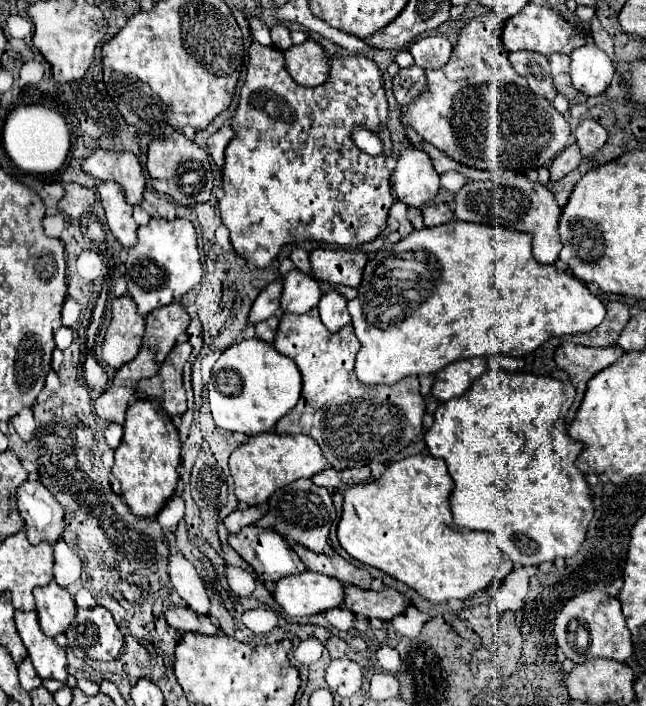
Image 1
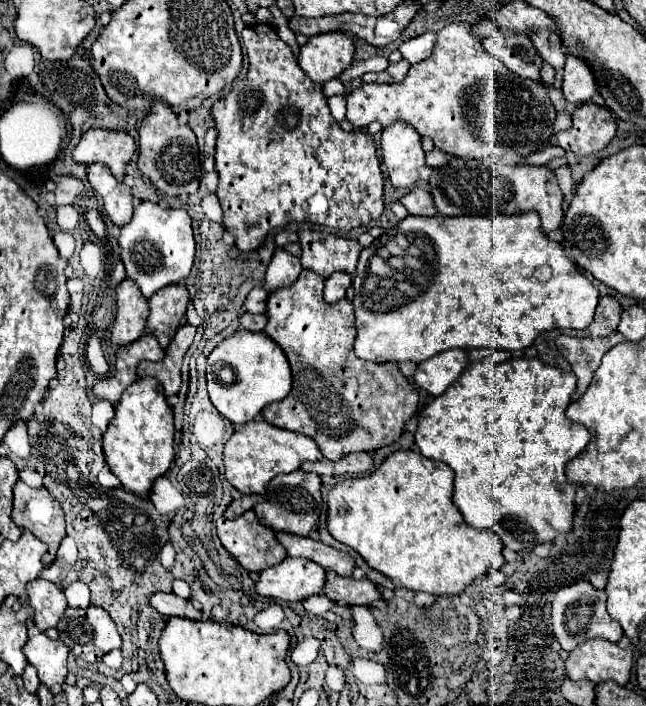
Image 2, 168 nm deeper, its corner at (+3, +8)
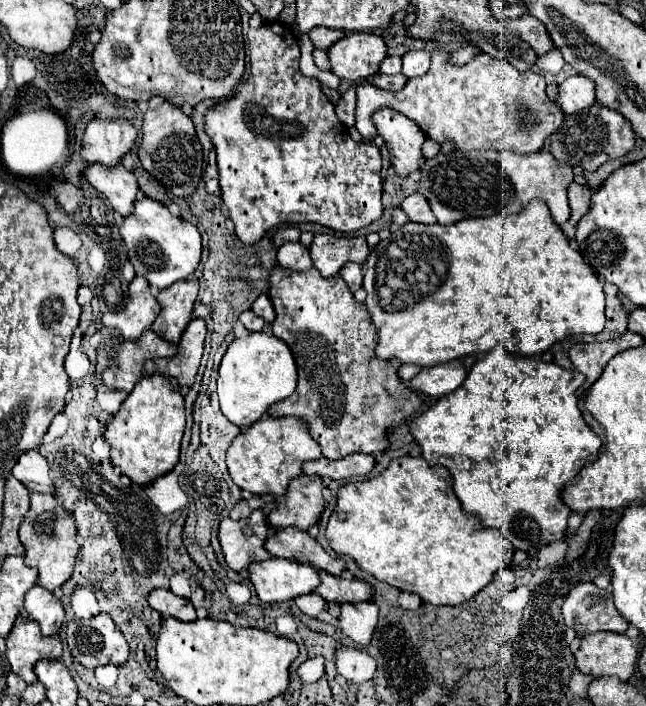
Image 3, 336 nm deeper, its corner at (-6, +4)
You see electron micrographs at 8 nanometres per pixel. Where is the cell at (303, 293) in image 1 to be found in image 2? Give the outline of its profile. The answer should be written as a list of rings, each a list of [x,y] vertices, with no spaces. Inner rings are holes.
[[[276,248],[274,256],[270,260],[270,266],[266,270],[266,286],[270,292],[274,292],[278,288],[286,288],[300,276],[300,272],[302,272],[300,258],[292,256],[284,248]]]

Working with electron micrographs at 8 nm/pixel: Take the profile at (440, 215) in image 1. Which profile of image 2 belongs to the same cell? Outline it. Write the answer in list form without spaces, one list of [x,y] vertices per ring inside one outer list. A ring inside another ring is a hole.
[[[412,188],[408,194],[404,194],[400,198],[400,202],[406,206],[408,214],[412,214],[412,216],[436,216],[432,196],[430,196],[430,192],[426,192],[422,188]]]

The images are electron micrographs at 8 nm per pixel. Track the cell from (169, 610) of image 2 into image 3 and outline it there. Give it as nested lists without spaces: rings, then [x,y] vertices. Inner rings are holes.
[[[163,588],[153,590],[149,594],[149,606],[153,610],[157,610],[161,616],[173,616],[173,618],[179,618],[183,622],[197,620],[193,604],[187,598],[173,594],[171,590],[163,590]]]

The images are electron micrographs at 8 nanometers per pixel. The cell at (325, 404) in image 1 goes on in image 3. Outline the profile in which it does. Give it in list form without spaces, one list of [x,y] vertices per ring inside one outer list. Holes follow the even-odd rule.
[[[277,266],[275,270],[271,270],[269,286],[269,296],[277,314],[275,322],[271,324],[273,334],[291,348],[299,372],[297,390],[289,398],[273,404],[269,408],[269,416],[301,418],[307,424],[309,434],[321,446],[323,456],[329,460],[345,458],[355,452],[383,452],[389,446],[389,430],[401,426],[407,418],[411,418],[421,408],[423,400],[397,376],[397,370],[401,366],[399,360],[383,362],[375,358],[377,330],[369,320],[365,304],[359,304],[353,298],[351,290],[339,274],[333,278],[323,278],[315,268],[311,268],[309,272],[289,272]]]

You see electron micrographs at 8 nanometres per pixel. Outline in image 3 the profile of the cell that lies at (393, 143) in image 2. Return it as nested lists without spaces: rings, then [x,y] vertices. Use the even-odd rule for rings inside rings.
[[[391,108],[377,110],[373,122],[389,148],[391,166],[395,168],[395,172],[405,178],[411,172],[419,170],[425,134],[417,128],[417,124],[413,124],[413,120]]]

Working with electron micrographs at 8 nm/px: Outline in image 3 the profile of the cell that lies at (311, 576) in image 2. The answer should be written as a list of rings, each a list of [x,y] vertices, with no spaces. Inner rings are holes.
[[[271,558],[251,564],[249,580],[253,582],[261,602],[295,600],[303,594],[315,592],[321,584],[317,568],[285,558]]]

